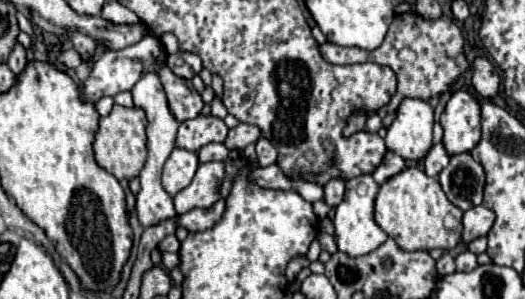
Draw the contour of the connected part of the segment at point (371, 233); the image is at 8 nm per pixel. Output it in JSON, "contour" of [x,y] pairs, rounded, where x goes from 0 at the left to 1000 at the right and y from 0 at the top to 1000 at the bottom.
{"contour":[[[707,585],[672,592],[661,605],[661,639],[657,639],[653,679],[642,686],[642,699],[638,699],[638,732],[634,732],[638,813],[642,813],[642,833],[650,846],[661,846],[665,860],[684,860],[684,853],[707,846],[737,806],[737,779],[710,732],[710,672],[714,672],[718,632],[722,632],[722,619],[710,605]]]}

